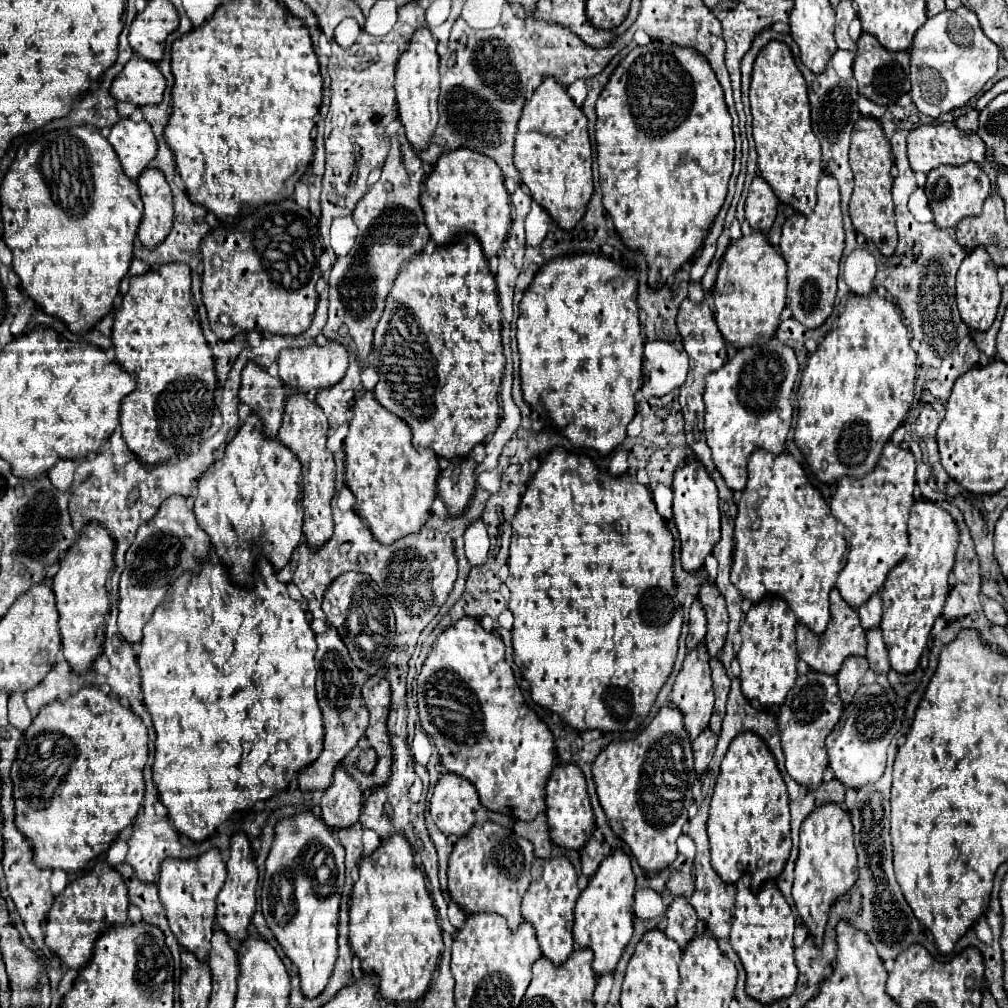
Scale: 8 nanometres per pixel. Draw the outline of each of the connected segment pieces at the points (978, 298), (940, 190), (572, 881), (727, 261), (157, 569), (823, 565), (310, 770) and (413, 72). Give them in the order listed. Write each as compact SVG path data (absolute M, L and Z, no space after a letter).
M977 246L965 256L957 272L957 308L961 312L963 322L967 322L967 326L973 330L989 330L995 320L999 300L1001 286L997 282L997 266L991 262L987 250L983 250L983 246Z
M965 162L963 166L939 166L927 174L925 194L929 198L933 222L939 228L955 228L959 220L979 214L989 192L991 192L991 182L987 174L981 170L981 166L975 162Z
M563 854L545 860L537 858L535 866L531 866L531 884L521 900L521 914L535 926L543 956L555 964L565 962L573 952L573 908L579 892L575 866Z
M761 230L731 242L721 260L713 296L715 322L723 338L735 348L759 344L759 340L769 340L775 334L787 298L787 262Z
M171 496L163 502L155 518L137 530L133 544L125 554L125 570L119 582L119 632L131 644L143 636L143 626L153 610L163 602L175 578L185 570L197 570L197 560L209 556L209 536L199 528L193 510L183 496Z
M755 450L747 462L749 480L737 506L735 518L735 554L731 582L751 602L759 602L767 594L777 594L787 600L799 622L807 624L815 634L821 634L829 622L829 592L835 588L837 576L845 566L847 526L831 516L829 504L821 492L809 484L803 466L789 454L771 454Z
M327 628L323 634L317 636L317 654L315 654L315 666L317 666L317 698L323 712L323 726L325 726L325 738L323 738L323 750L311 766L303 768L297 776L301 790L325 790L331 782L333 768L349 754L349 750L359 742L363 736L367 724L369 724L369 712L361 698L361 684L365 682L363 672L351 662L351 654L347 654L347 648L343 640L339 638L339 632L335 628Z
M429 28L415 30L409 40L407 50L399 56L395 68L395 90L399 116L405 126L405 134L415 150L423 150L429 144L429 136L433 134L439 114L437 114L437 96L439 96L439 54L437 40L429 32Z

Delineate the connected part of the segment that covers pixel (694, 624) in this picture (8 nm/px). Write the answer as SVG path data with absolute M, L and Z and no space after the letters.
M695 598L691 612L689 612L689 636L687 636L687 648L689 650L705 638L705 624L707 624L707 618L705 618L703 604L699 602L699 598Z

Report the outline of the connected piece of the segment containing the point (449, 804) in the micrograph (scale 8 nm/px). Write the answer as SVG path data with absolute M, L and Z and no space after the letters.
M445 772L435 784L429 812L437 828L445 834L467 834L475 824L475 812L479 808L479 796L475 786L459 774Z

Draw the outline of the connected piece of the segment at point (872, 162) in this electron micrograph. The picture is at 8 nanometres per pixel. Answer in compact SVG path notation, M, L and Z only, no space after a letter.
M861 116L855 122L855 130L851 132L851 150L849 150L851 168L855 174L855 188L849 200L849 214L851 222L857 232L865 238L873 240L875 246L883 256L891 256L897 246L897 230L895 230L895 214L893 214L893 200L891 200L891 144L883 134L883 128L877 118Z

